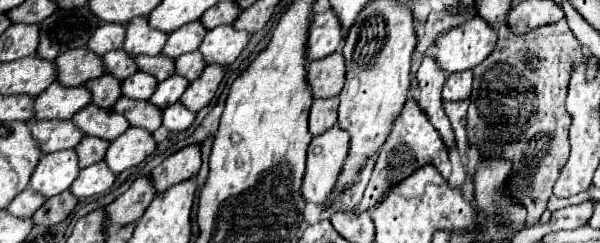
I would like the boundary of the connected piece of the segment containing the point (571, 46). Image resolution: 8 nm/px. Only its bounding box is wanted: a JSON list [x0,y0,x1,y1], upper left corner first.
[468,19,582,225]

